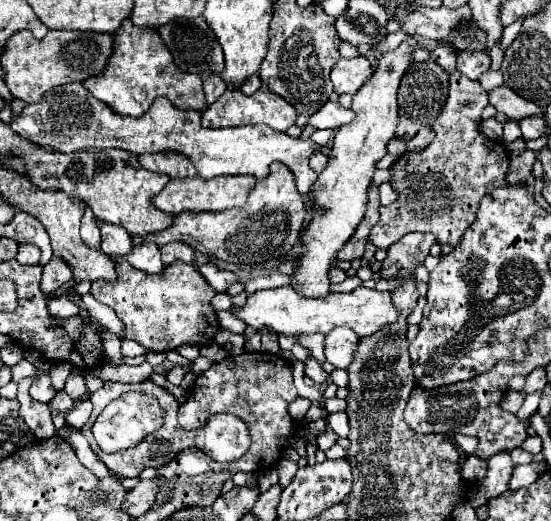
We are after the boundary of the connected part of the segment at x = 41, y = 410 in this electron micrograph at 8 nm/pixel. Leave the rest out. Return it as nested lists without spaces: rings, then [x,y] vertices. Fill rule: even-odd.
[[[37,371],[31,377],[27,377],[27,380],[21,380],[19,382],[19,392],[17,392],[17,400],[21,404],[19,408],[19,414],[21,418],[25,420],[25,424],[29,426],[29,430],[35,434],[37,440],[45,440],[45,438],[51,438],[55,436],[55,426],[53,426],[53,420],[51,420],[51,410],[47,404],[41,404],[41,402],[35,402],[31,396],[29,396],[29,386],[31,382],[41,376],[43,372]]]

